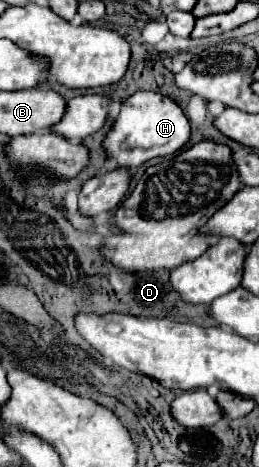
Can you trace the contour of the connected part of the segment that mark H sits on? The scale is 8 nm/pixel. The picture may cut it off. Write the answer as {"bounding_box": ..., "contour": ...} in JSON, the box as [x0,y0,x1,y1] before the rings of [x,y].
{"bounding_box":[105,91,191,167],"contour":[[[137,91],[131,95],[123,107],[119,117],[115,119],[115,125],[111,127],[105,149],[109,159],[115,161],[115,167],[139,167],[155,157],[165,157],[177,153],[191,135],[191,123],[179,103],[175,103],[171,97],[153,93],[153,91]]]}

